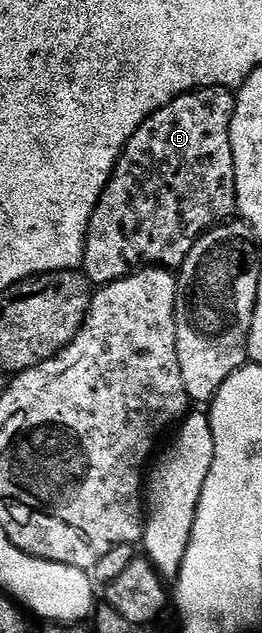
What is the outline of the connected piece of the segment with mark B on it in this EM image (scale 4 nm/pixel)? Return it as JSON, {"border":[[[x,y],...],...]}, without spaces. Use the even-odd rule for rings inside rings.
{"border":[[[216,87],[214,89],[197,89],[193,93],[183,93],[173,99],[164,109],[159,109],[129,139],[123,148],[123,154],[115,168],[115,174],[107,185],[107,190],[101,195],[99,206],[95,209],[95,218],[91,220],[91,229],[87,233],[87,250],[83,256],[82,272],[86,273],[92,286],[102,287],[112,285],[114,281],[125,279],[131,273],[138,273],[144,267],[162,267],[172,271],[178,270],[178,265],[186,263],[195,253],[195,245],[207,232],[217,225],[224,224],[236,216],[237,183],[235,182],[235,160],[233,159],[233,143],[231,142],[231,124],[235,114],[236,94],[230,89]]]}

